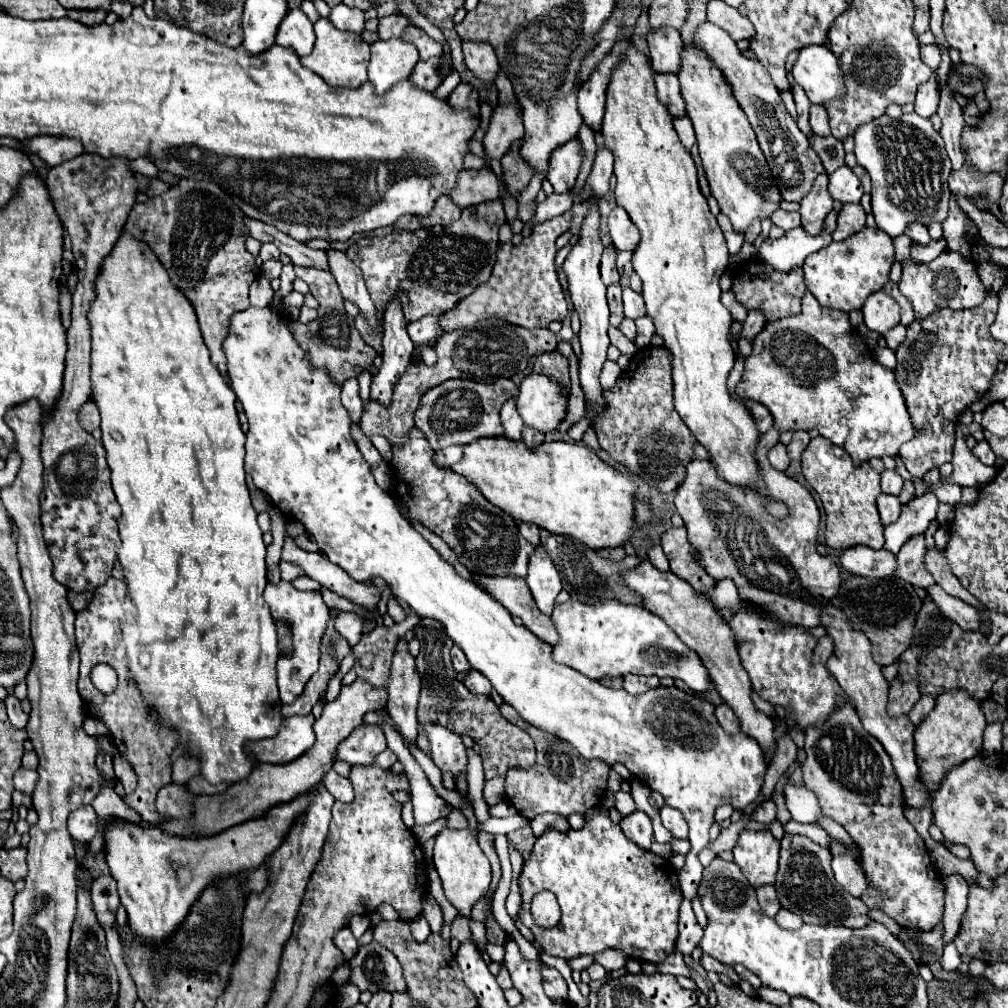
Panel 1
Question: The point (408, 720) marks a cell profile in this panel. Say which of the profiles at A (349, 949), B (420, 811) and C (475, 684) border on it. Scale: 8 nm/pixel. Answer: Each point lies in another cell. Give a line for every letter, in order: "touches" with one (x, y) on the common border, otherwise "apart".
A: apart
B: touches (401, 735)
C: apart

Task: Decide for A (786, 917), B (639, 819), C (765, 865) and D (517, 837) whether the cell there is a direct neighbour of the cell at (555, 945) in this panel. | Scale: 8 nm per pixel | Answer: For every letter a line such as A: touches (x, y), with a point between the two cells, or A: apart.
A: apart
B: touches (631, 839)
C: apart
D: touches (531, 850)

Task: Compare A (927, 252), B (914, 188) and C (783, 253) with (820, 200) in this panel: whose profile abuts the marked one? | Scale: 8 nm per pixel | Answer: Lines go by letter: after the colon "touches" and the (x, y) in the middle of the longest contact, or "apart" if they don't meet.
A: apart
B: apart
C: touches (809, 231)

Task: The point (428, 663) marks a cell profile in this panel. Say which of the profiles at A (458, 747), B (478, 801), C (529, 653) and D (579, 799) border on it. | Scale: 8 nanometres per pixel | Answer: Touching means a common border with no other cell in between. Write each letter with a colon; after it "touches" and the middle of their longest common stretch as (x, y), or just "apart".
A: touches (442, 727)
B: touches (482, 766)
C: touches (442, 627)
D: touches (528, 735)

